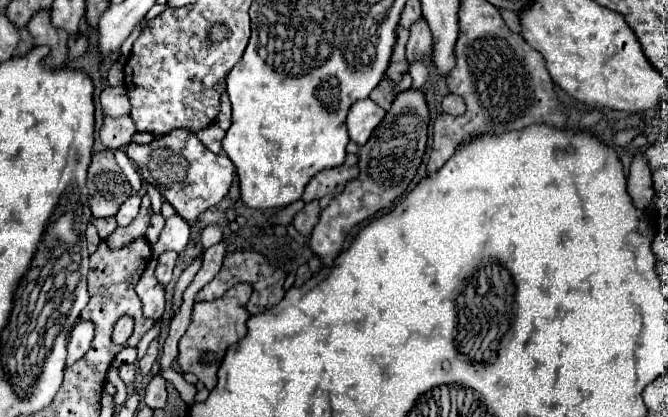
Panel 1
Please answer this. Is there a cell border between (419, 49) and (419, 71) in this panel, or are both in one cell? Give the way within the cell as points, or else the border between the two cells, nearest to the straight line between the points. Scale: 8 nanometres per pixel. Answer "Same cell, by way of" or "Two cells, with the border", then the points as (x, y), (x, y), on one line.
Two cells, with the border (410, 63), (423, 62), (424, 60), (427, 60), (429, 57), (431, 57)

